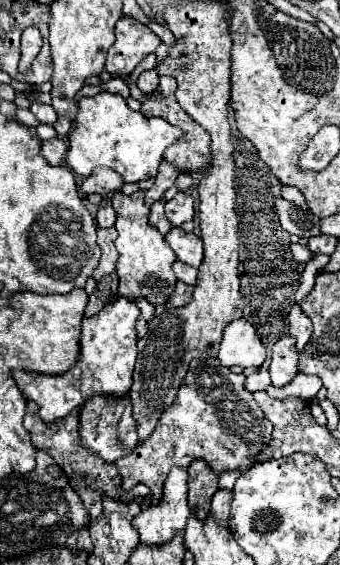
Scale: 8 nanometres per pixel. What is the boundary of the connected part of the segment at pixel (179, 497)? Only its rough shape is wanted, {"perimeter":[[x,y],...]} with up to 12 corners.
{"perimeter":[[170,468],[162,500],[134,516],[142,544],[164,544],[190,516],[188,468]]}

